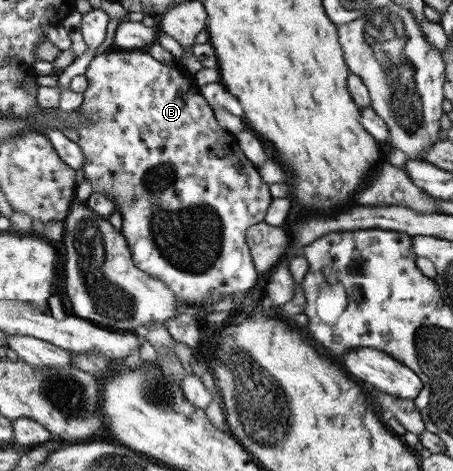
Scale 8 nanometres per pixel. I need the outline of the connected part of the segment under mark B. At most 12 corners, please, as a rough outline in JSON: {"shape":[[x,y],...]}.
{"shape":[[87,72],[93,192],[180,302],[244,294],[269,184],[194,74]]}

